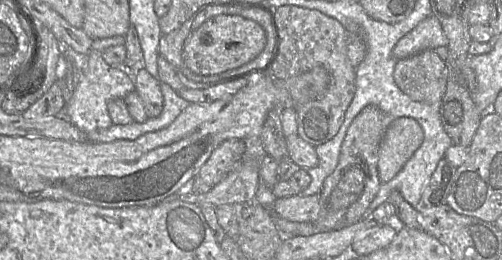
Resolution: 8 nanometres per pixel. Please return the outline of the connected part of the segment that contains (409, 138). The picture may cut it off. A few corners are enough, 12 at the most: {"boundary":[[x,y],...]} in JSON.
{"boundary":[[412,117],[389,124],[378,150],[389,182],[424,140]]}

